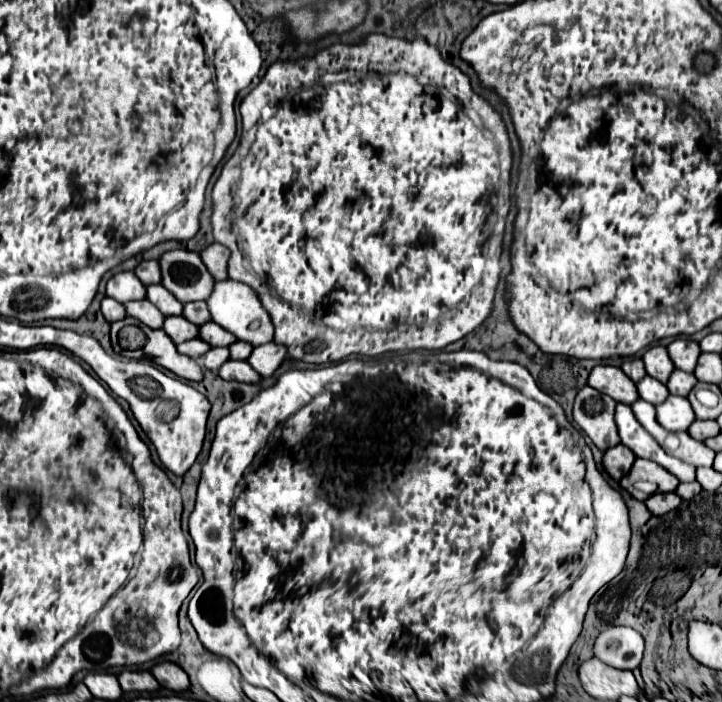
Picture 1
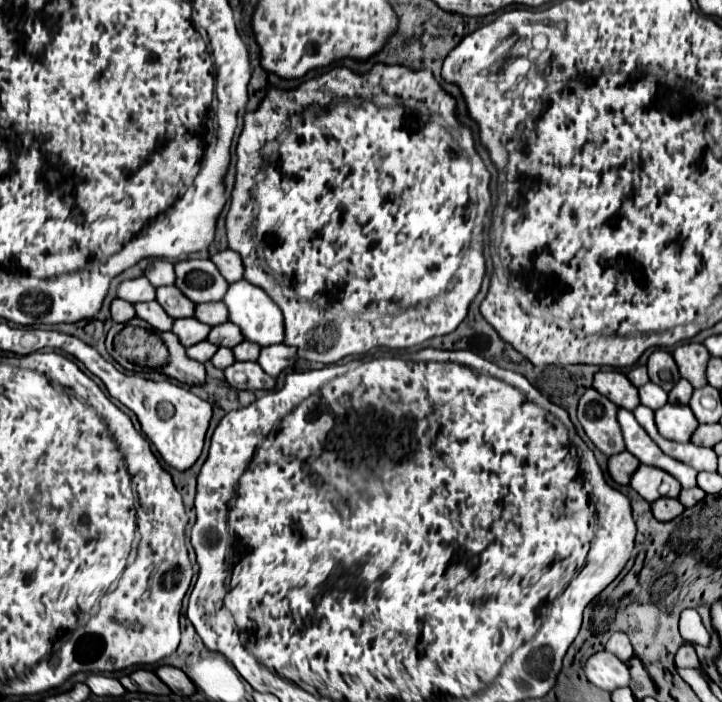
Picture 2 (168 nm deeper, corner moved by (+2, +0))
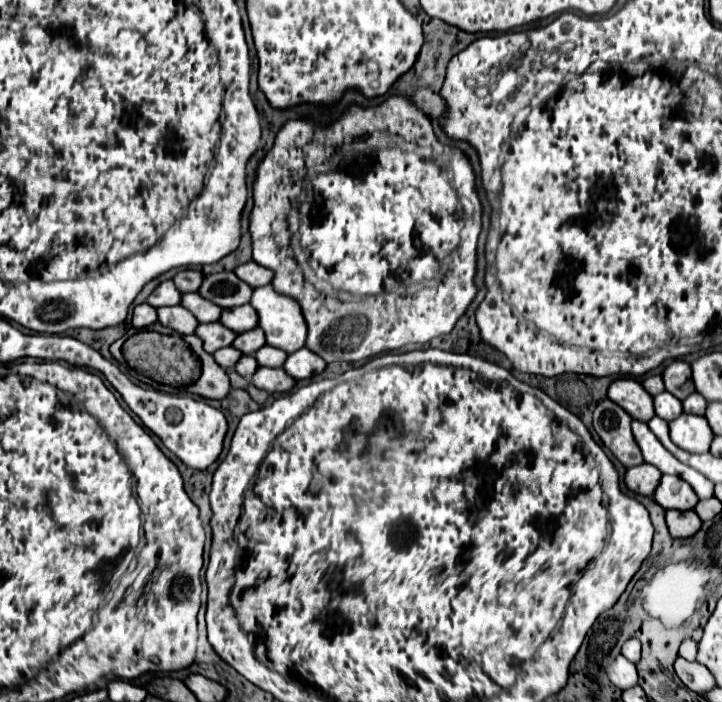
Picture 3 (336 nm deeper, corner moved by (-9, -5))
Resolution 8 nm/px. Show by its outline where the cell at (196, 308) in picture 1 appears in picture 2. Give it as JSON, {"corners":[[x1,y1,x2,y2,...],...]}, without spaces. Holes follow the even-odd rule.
{"corners":[[221,301,219,303,199,303,195,307,195,319,213,327,213,325,227,321,227,309]]}

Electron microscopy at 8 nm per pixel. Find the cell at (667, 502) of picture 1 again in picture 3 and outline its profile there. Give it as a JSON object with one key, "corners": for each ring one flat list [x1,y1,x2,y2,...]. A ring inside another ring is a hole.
{"corners":[[668,510,666,524,668,524,668,530,674,538,692,538,702,526,702,522,694,510,686,510,686,512]]}

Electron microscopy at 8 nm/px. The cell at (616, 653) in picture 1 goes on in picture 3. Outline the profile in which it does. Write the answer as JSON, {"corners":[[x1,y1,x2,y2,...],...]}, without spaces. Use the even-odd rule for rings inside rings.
{"corners":[[638,638,626,640,624,646,622,646,622,654,624,654,630,662,638,662,638,660,640,660,640,640,638,640]]}

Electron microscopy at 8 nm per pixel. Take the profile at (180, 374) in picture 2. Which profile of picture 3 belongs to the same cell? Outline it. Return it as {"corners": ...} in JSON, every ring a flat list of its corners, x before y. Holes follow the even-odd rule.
{"corners":[[196,334,184,336,184,340,190,344,194,354,202,360,202,376,194,384,188,386,188,392,198,394,202,398,210,398,210,400,226,398,230,392,230,378,228,378,226,370,222,366,218,366,216,360,212,358,212,354,208,354,202,348,202,342]]}

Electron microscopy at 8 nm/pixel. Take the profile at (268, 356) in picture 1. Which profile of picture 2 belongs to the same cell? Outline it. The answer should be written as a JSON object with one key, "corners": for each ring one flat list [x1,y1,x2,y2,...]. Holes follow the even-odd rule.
{"corners":[[283,343,267,345,267,347,261,349,257,363,263,367,265,373,269,373,271,377,277,377,285,367,293,365,293,361,295,361,295,351,297,351,297,349,293,349,293,347,289,347,289,345,283,345]]}

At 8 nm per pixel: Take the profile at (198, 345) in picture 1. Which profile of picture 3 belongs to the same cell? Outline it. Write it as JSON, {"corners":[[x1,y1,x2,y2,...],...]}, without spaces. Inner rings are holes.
{"corners":[[228,346,228,348,222,348,222,350,214,352,214,358,216,358,216,362,218,362,222,368,232,368,232,366,242,358,242,354,240,354,240,350]]}

